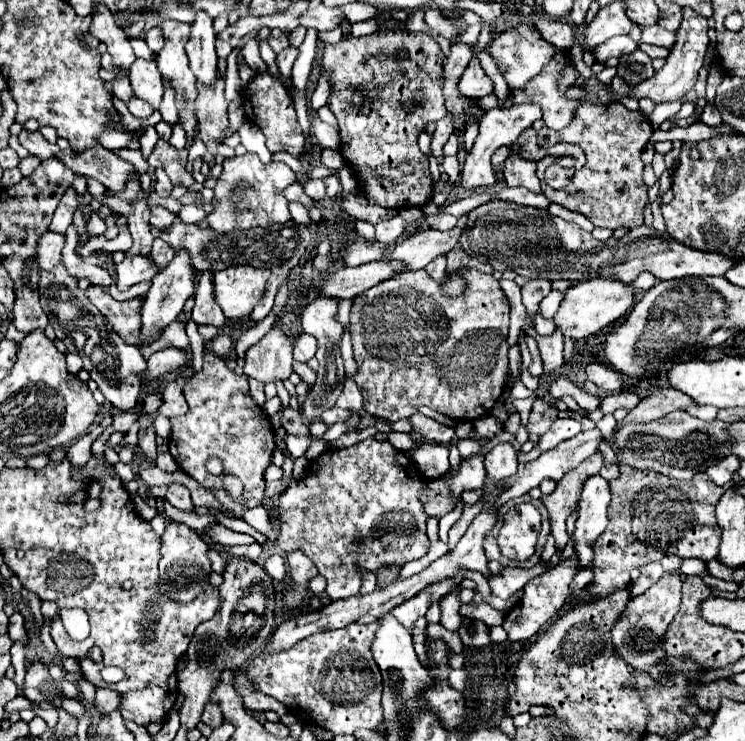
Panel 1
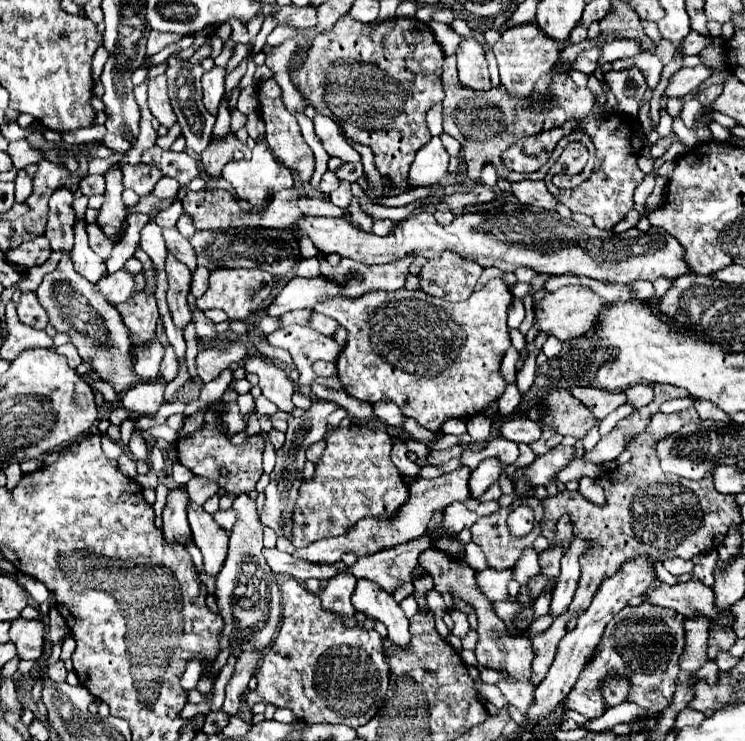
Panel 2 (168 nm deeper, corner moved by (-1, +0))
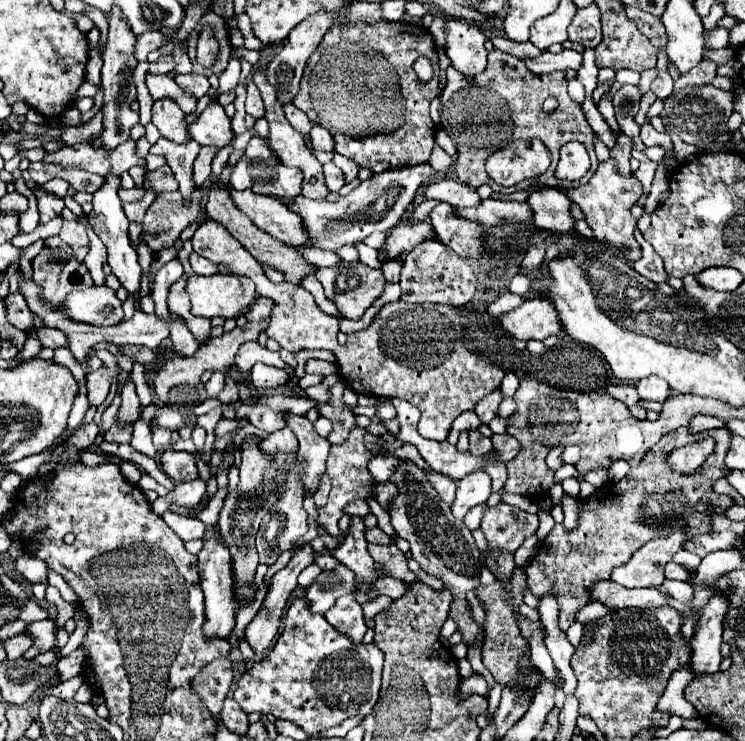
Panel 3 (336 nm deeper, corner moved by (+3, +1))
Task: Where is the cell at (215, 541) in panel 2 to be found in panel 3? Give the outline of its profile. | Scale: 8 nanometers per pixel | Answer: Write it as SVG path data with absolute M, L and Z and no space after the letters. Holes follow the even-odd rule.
M210 537L204 539L202 551L198 553L198 571L202 579L202 591L206 599L206 637L222 637L228 639L234 627L236 617L236 605L234 605L234 593L230 593L230 553L226 545L220 543L220 539Z

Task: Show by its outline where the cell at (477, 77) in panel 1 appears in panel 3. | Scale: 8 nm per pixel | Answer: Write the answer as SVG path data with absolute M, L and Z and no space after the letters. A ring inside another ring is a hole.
M452 19L446 23L446 35L446 55L456 71L474 77L486 69L486 37L480 27Z

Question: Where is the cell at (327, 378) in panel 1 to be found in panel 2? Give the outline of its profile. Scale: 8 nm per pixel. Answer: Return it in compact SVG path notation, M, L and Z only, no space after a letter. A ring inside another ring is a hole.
M328 400L314 402L310 410L302 414L302 420L290 420L288 430L286 430L286 442L280 450L276 450L276 466L270 474L270 484L266 486L266 502L260 512L262 526L272 528L278 536L284 536L290 540L290 530L294 528L294 522L290 522L298 498L298 488L302 484L302 470L306 468L306 448L320 442L326 436L326 416L332 414L338 406Z

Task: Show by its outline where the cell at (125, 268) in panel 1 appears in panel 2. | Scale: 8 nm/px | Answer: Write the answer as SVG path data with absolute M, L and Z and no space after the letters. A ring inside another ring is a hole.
M118 270L116 274L108 274L104 276L98 284L96 284L98 292L106 298L106 302L110 306L118 306L122 302L126 302L130 298L130 292L134 288L134 276L126 270Z

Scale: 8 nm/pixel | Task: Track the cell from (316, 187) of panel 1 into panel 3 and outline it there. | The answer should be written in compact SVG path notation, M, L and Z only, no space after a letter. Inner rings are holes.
M326 163L324 165L324 179L326 179L328 191L334 191L334 193L338 193L342 189L342 185L344 185L342 171L334 163Z

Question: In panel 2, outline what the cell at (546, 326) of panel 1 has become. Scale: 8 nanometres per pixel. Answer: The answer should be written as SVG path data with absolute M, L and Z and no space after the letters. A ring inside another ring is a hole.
M548 336L548 340L546 340L544 346L542 346L542 352L544 352L548 358L556 358L556 356L560 354L560 350L562 350L562 342L560 342L558 338L554 338L554 336Z

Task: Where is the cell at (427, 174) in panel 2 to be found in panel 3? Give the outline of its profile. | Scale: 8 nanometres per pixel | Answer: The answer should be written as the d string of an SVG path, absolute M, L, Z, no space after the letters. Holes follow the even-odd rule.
M430 163L414 165L412 169L396 169L396 171L382 171L372 173L370 179L362 181L354 191L350 191L346 197L340 197L334 203L328 201L312 201L304 195L298 195L290 209L298 211L298 215L306 221L306 227L310 233L314 233L314 241L318 241L318 247L336 251L344 245L352 245L356 241L364 241L370 233L382 231L388 233L394 229L394 225L400 223L400 217L404 215L406 207L412 203L416 191L432 179L436 171Z

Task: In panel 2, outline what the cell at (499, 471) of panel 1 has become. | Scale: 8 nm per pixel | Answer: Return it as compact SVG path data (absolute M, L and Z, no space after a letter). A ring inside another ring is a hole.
M488 458L484 460L472 474L470 474L470 482L468 482L468 488L470 488L470 498L480 498L488 486L492 486L498 476L502 474L502 468L500 468L500 462L496 458Z

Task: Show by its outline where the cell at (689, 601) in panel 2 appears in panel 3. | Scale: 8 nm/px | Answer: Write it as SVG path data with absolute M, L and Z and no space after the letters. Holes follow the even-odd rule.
M598 581L592 589L592 599L602 601L606 607L622 609L622 607L664 607L668 605L668 597L658 589L626 589L614 581Z

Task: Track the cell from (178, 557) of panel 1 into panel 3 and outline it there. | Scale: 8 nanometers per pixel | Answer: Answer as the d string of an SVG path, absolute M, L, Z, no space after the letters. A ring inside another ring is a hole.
M194 479L188 483L176 483L168 495L158 497L152 503L154 511L168 511L170 507L196 507L206 491L206 483L202 479Z

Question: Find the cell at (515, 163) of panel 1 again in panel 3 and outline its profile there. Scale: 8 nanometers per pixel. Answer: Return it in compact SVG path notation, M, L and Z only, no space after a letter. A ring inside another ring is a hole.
M538 187L526 199L534 213L534 225L556 233L574 233L574 219L570 217L570 201L556 187Z

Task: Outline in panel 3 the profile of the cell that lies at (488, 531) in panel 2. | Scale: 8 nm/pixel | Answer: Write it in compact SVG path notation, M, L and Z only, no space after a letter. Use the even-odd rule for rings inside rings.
M500 503L498 507L484 513L480 529L488 541L488 549L496 551L498 555L502 551L514 553L524 543L524 539L536 533L538 515Z

